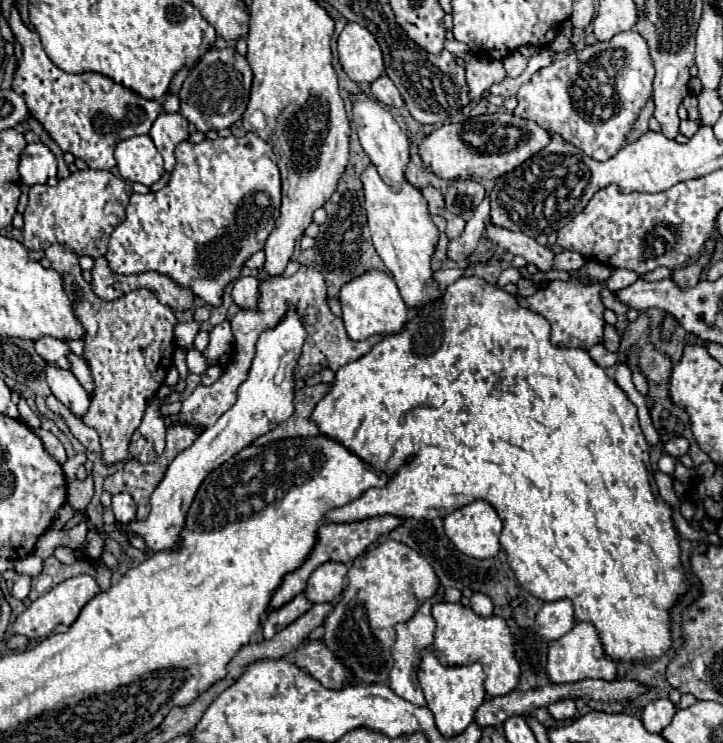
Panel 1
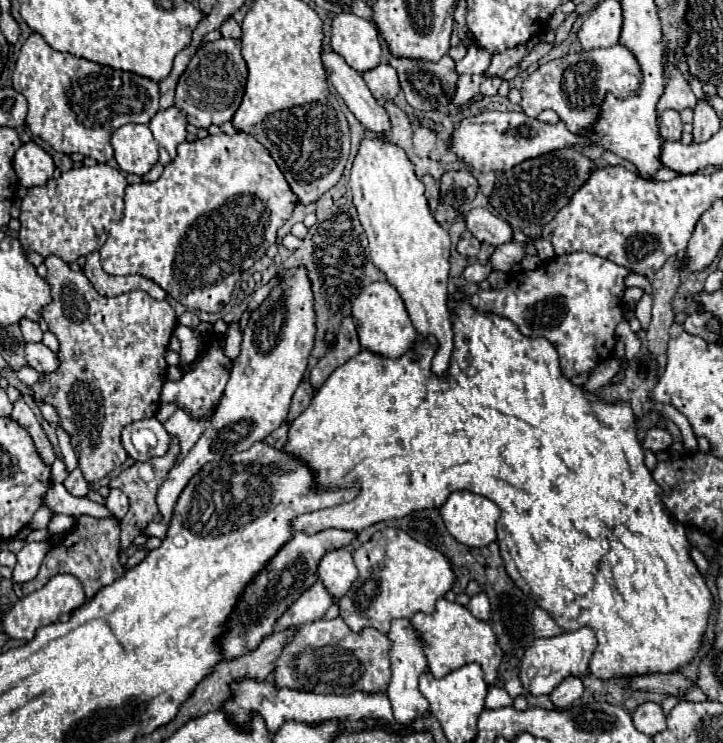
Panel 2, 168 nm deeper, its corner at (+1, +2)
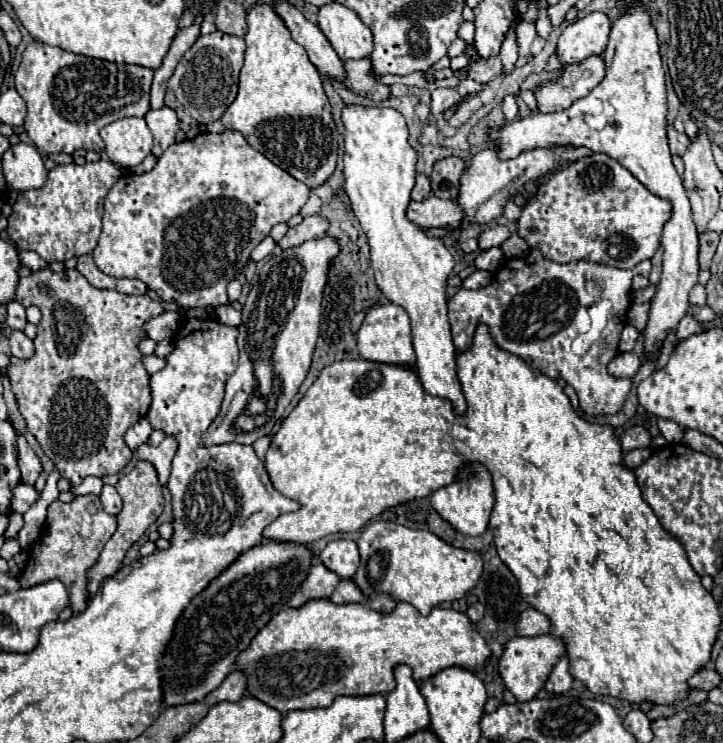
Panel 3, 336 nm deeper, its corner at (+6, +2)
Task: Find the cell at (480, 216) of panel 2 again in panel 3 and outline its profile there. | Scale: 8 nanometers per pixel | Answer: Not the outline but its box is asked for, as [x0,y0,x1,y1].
[406,196,462,228]

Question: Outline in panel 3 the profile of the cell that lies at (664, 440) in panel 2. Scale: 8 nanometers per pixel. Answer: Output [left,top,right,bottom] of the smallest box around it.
[620,426,652,452]

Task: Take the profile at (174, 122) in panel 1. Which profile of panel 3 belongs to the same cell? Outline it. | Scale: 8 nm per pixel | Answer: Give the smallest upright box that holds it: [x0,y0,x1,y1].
[144,106,180,158]

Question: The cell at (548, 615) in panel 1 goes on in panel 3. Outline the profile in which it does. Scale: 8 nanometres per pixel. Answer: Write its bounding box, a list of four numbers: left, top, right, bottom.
[516,608,550,636]

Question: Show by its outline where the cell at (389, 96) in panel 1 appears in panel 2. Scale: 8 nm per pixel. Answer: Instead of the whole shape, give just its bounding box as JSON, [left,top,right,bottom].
[363,62,399,102]

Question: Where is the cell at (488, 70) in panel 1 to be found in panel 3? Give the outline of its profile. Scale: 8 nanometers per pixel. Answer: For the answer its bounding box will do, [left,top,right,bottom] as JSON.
[430,88,462,114]

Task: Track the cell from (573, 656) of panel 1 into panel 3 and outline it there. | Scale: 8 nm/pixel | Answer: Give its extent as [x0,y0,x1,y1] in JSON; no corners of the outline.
[498,634,566,702]

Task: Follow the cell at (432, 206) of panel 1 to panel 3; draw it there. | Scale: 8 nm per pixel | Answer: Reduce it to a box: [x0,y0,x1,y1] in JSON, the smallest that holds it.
[412,174,430,200]

